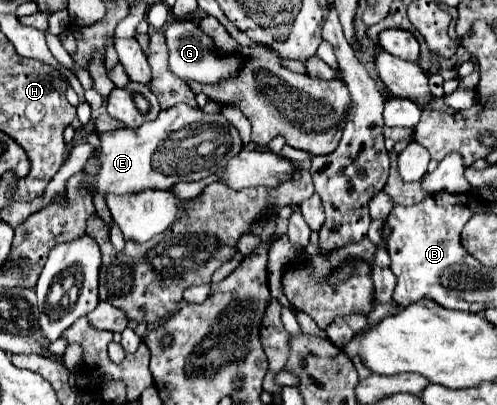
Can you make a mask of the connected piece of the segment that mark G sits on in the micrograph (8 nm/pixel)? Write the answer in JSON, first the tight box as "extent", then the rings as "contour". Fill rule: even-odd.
{"extent":[163,20,245,84],"contour":[[[175,20],[175,22],[167,24],[163,30],[165,30],[167,46],[169,46],[169,66],[171,66],[173,74],[177,74],[181,80],[197,80],[201,84],[217,84],[219,78],[235,76],[245,62],[245,58],[237,52],[233,52],[229,56],[215,54],[211,38],[207,34],[203,34],[193,20]]]}

